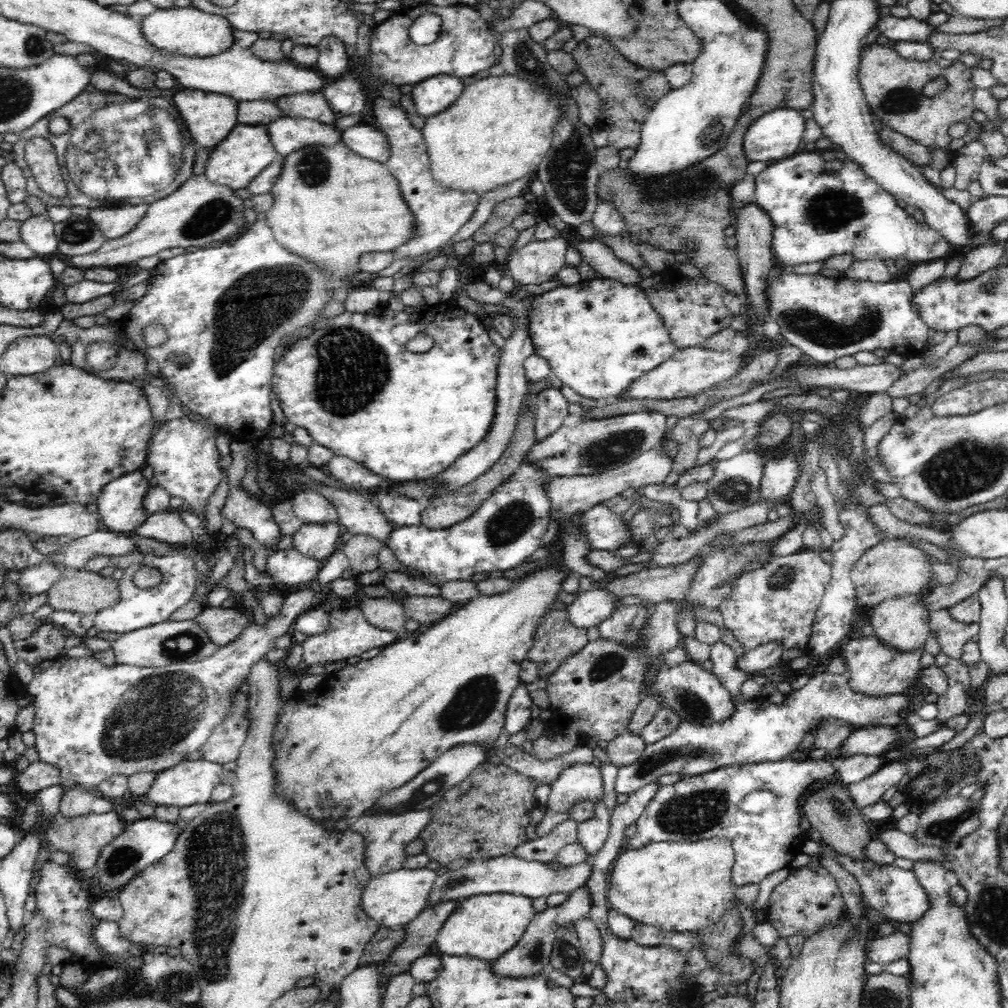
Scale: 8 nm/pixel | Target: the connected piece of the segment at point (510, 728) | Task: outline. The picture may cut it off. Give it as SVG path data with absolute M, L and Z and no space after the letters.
M521 681L507 704L506 724L504 732L507 735L516 734L530 725L536 710L530 698L530 685Z

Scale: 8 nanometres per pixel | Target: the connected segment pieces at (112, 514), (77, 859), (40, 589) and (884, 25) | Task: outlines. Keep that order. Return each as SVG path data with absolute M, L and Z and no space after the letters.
M141 471L120 476L102 488L97 505L103 530L130 534L148 519L143 501L150 483Z
M115 811L104 813L87 813L84 816L58 816L56 820L50 822L42 822L40 828L44 830L44 841L52 844L52 850L61 850L68 852L71 860L70 865L76 866L80 870L88 870L94 868L98 852L109 845L118 835L124 831L124 822L118 818Z
M48 561L23 569L18 584L22 597L46 593L46 590L63 576L62 570L64 569Z
M884 16L877 26L882 36L896 43L900 41L927 42L929 35L937 32L936 28L929 25L928 22L922 22L912 17Z

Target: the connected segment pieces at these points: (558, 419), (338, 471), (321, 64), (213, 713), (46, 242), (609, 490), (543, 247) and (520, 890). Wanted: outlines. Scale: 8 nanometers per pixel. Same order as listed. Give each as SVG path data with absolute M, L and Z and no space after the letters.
M557 387L539 391L535 396L535 438L536 444L546 440L562 426L562 420L568 416L568 400Z
M334 456L328 467L333 477L346 485L370 489L376 486L381 488L389 483L384 482L382 476L374 476L374 472L370 472L368 468L362 468L362 464L345 456Z
M334 36L325 37L316 44L320 51L316 70L328 80L334 80L342 76L349 67L350 58L346 54L345 44Z
M309 587L284 595L282 608L275 617L270 617L264 625L250 623L236 640L220 646L212 656L198 662L174 661L168 666L155 667L118 663L102 666L93 656L80 656L69 658L64 664L54 662L50 668L39 669L26 685L28 693L33 696L35 718L31 730L36 736L34 748L38 750L39 760L57 765L60 771L58 784L62 785L63 792L74 788L74 784L94 790L100 782L116 774L129 777L144 770L160 773L176 766L185 760L186 754L202 748L214 726L224 720L230 694L246 682L250 668L268 652L268 648L272 648L274 639L286 634L298 616L314 608L314 591Z
M47 213L32 215L20 229L21 241L24 241L38 256L57 252L58 238L54 232L55 222Z
M656 446L652 450L636 456L629 464L620 465L619 468L601 474L554 476L550 480L546 480L546 486L549 487L545 489L545 492L549 493L550 505L553 508L550 517L560 529L572 515L579 511L589 510L598 506L598 504L602 504L602 502L611 502L617 495L630 493L636 488L646 487L650 484L662 485L672 472L672 464L674 464L674 461L670 461L668 455L662 453L660 446Z
M560 234L552 240L536 240L518 249L508 256L509 272L517 286L538 284L556 278L557 270L566 266L566 250L568 250L569 236Z
M508 854L484 859L482 862L470 862L470 864L461 865L460 868L454 868L454 870L448 869L448 872L436 876L432 890L430 890L428 906L424 910L440 901L466 900L468 897L479 894L519 894L533 899L540 898L540 896L547 897L556 892L571 893L584 886L586 880L590 878L590 874L592 874L592 861L584 861L569 867L552 867L548 863L528 861Z

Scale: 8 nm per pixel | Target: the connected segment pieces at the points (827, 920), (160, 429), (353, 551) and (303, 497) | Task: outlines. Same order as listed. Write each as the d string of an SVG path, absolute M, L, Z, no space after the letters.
M809 862L799 869L790 868L788 877L771 892L766 911L766 921L776 928L780 938L802 935L806 940L824 925L830 925L843 916L844 898L828 869L818 862Z
M181 418L164 421L156 426L156 432L150 440L147 465L154 469L154 478L172 497L182 498L185 504L204 517L208 500L224 476L225 470L220 466L221 455L216 448L217 434L202 423Z
M365 534L352 535L341 548L355 573L370 573L379 568L378 550L382 548L382 543L378 539L372 539Z
M304 490L296 493L291 502L296 517L303 524L328 524L338 521L336 507L322 492Z

